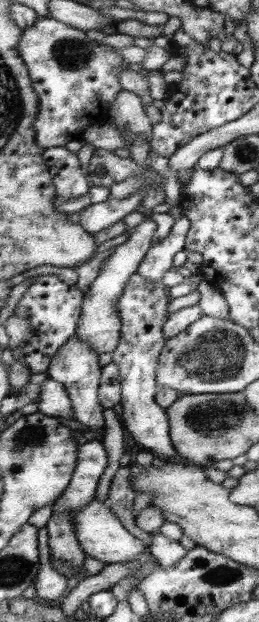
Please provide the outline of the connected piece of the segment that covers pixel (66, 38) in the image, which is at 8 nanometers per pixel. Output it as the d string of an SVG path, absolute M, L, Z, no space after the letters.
M39 16L30 26L23 29L23 37L19 41L19 52L34 79L35 92L39 94L39 116L35 121L35 139L44 149L65 147L68 142L82 140L82 133L91 124L102 124L109 121L109 107L111 101L122 91L119 80L119 67L129 68L123 57L100 42L88 37L85 31L65 22L56 21L50 16Z

